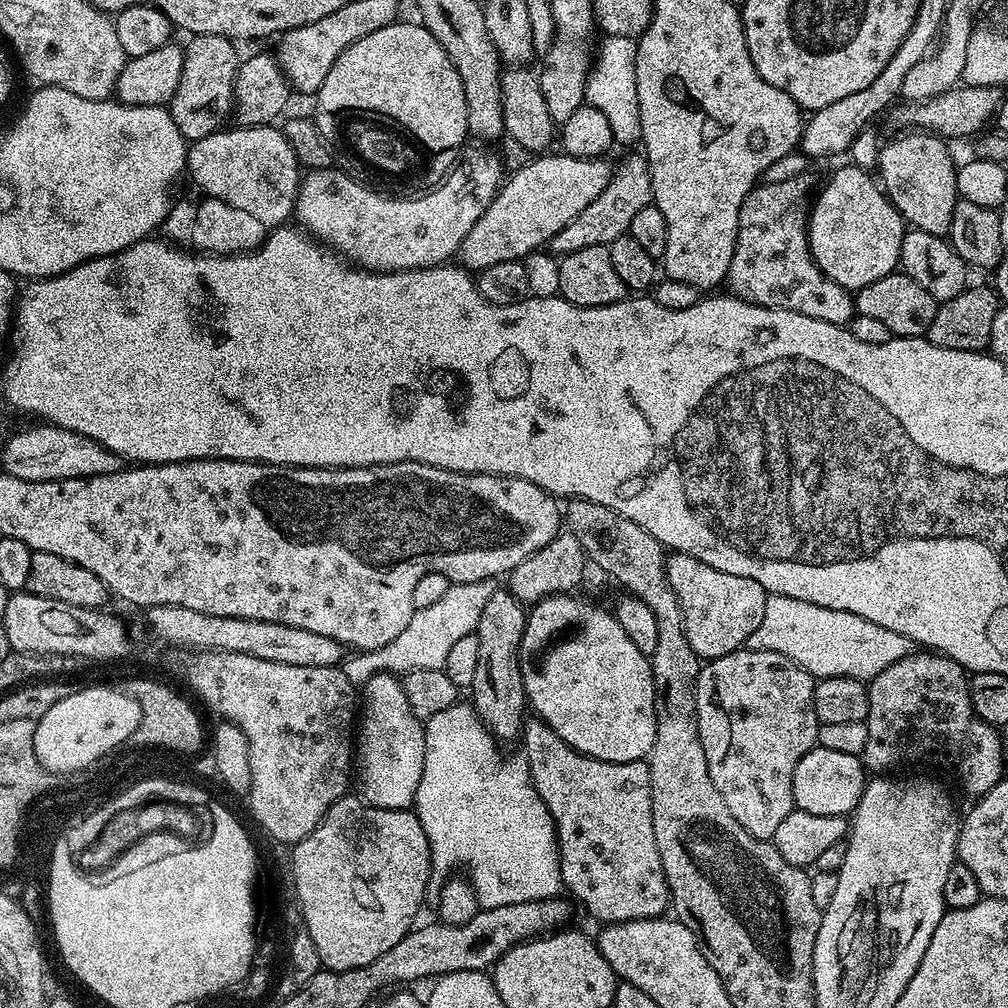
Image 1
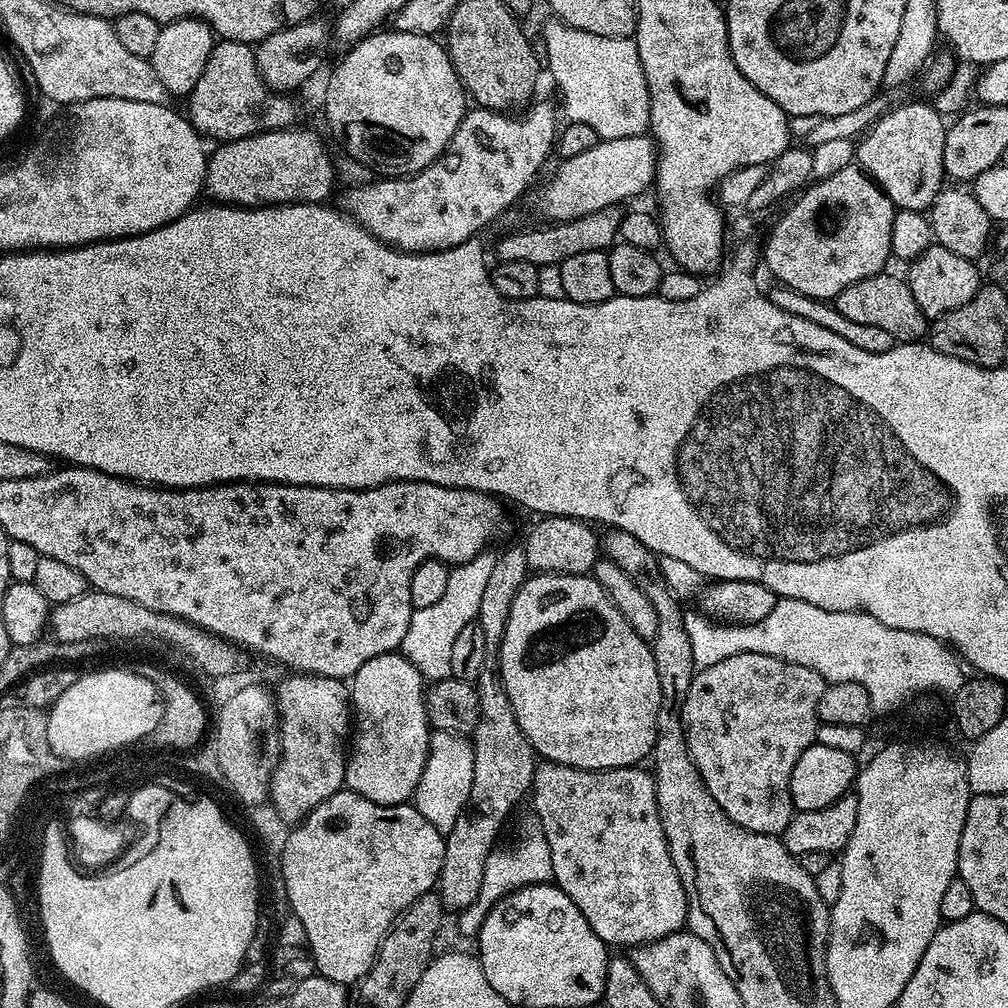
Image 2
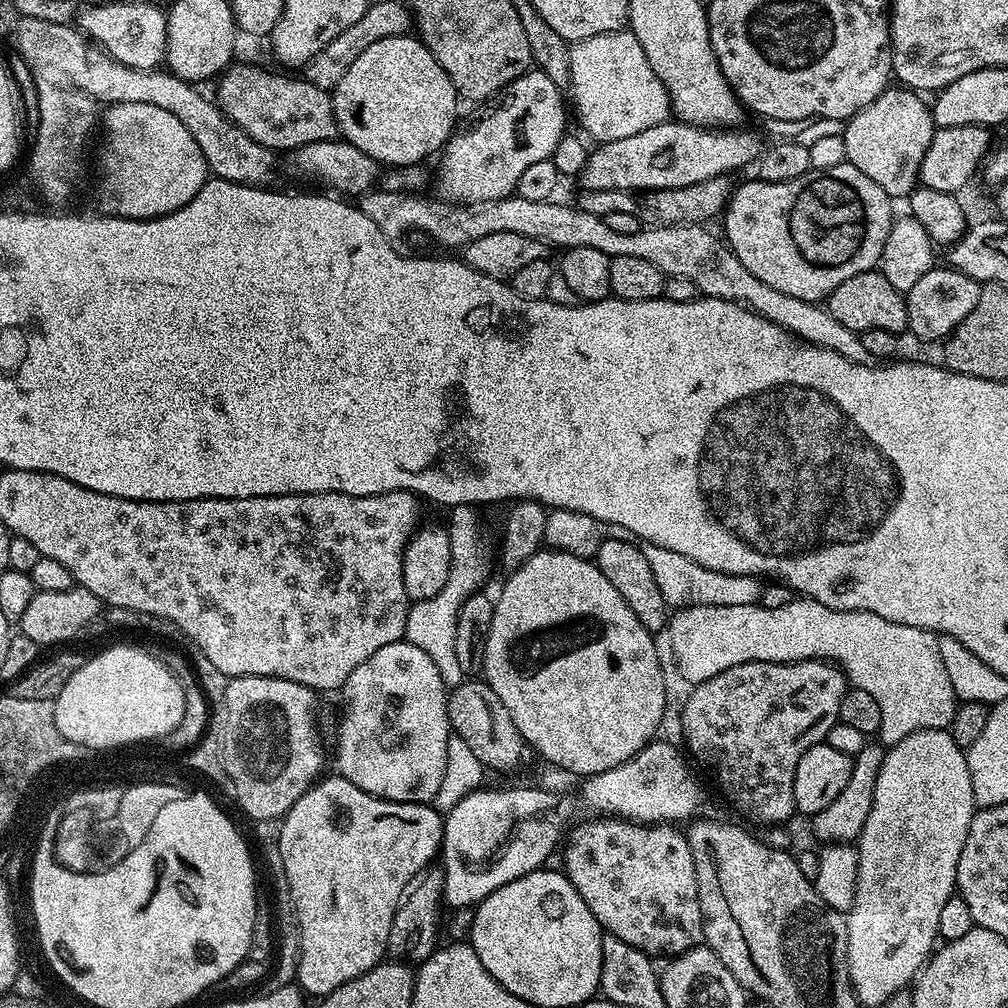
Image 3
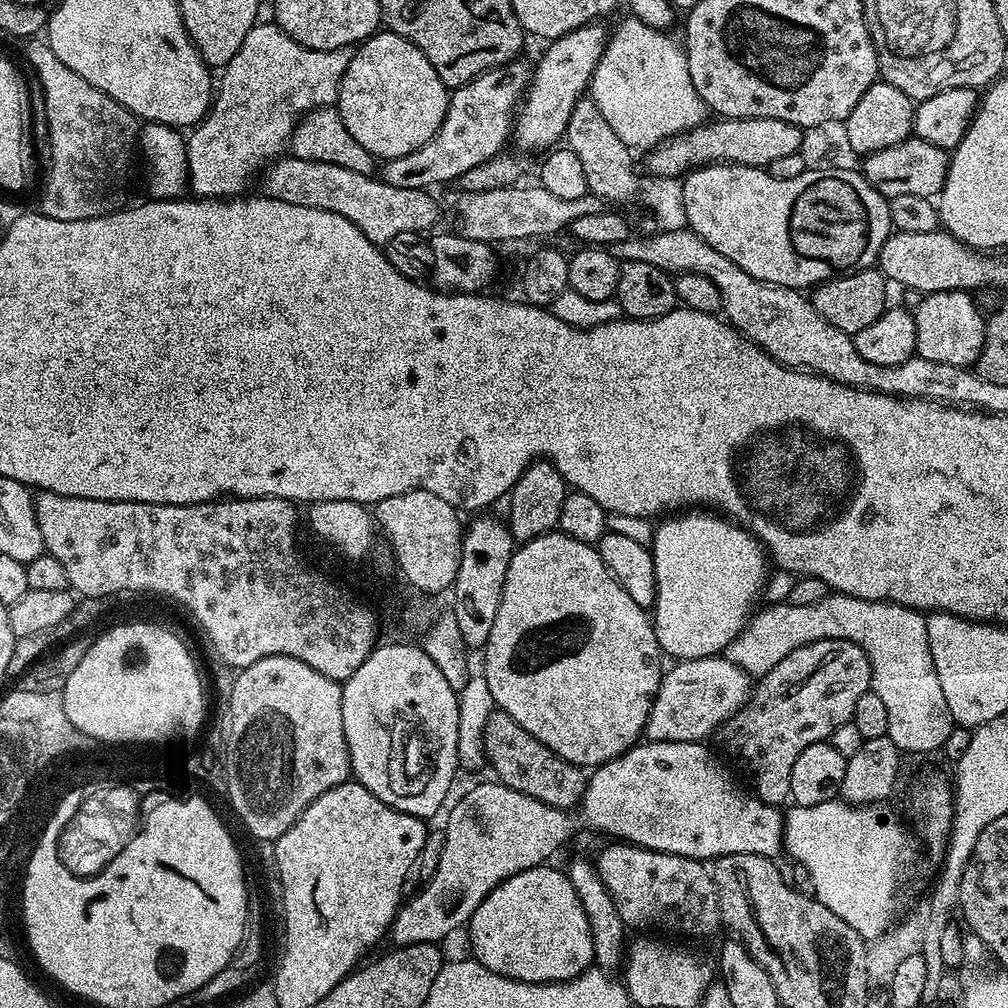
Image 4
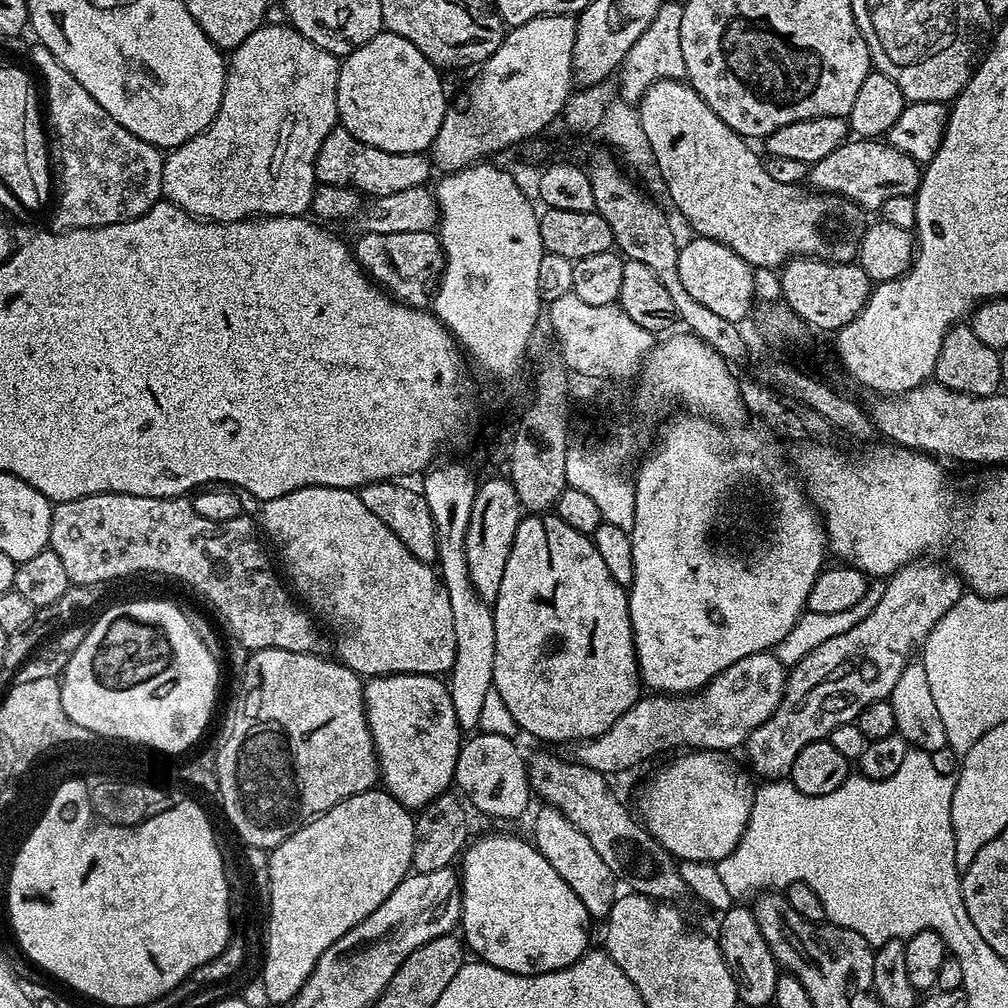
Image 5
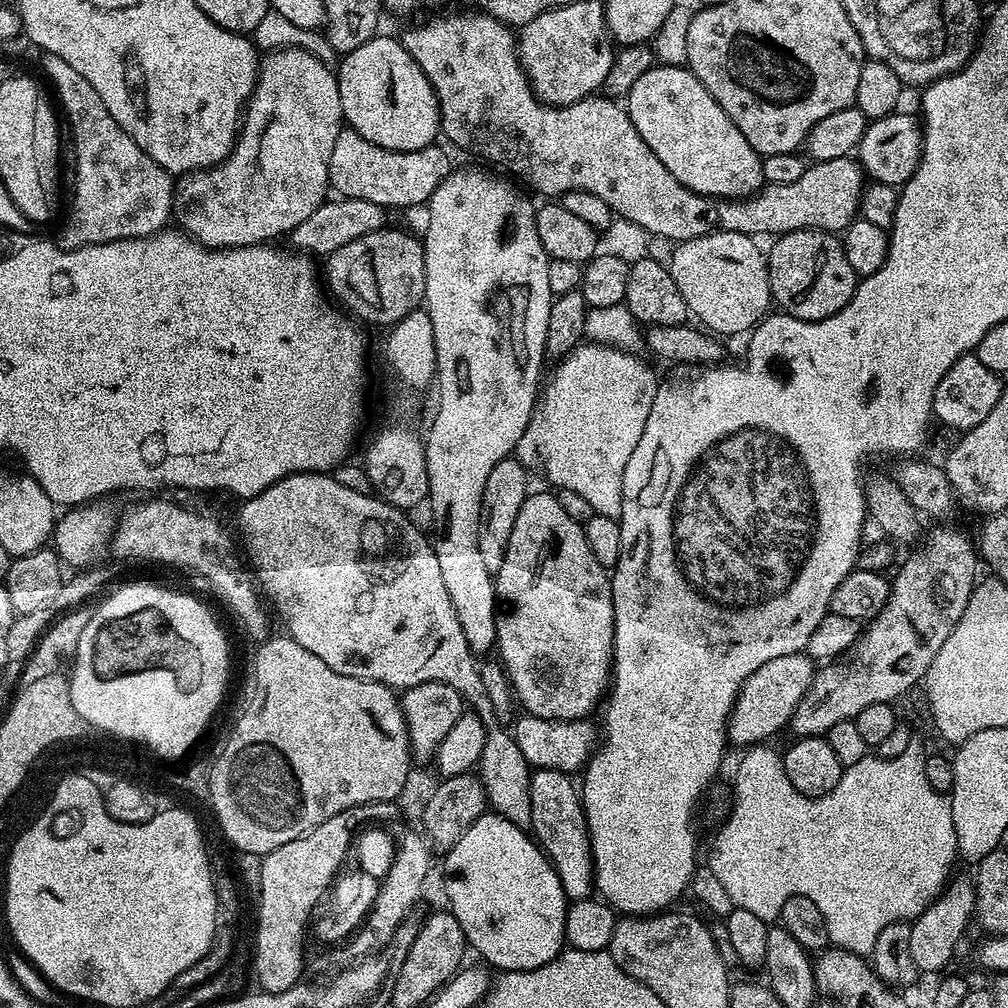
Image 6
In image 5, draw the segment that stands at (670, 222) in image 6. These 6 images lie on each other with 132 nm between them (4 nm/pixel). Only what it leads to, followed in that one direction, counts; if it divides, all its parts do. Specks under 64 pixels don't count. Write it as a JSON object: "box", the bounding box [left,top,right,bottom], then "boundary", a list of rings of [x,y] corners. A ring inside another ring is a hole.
{"box":[807,138,921,210],"boundary":[[[849,138],[842,146],[838,146],[838,150],[830,150],[830,154],[826,154],[826,158],[822,158],[817,164],[809,167],[807,183],[817,192],[844,196],[865,210],[871,210],[871,208],[879,210],[882,202],[886,202],[886,198],[898,198],[898,194],[915,196],[917,190],[920,189],[921,175],[921,165],[917,164],[914,158],[893,148],[891,144],[881,142],[876,138]]]}

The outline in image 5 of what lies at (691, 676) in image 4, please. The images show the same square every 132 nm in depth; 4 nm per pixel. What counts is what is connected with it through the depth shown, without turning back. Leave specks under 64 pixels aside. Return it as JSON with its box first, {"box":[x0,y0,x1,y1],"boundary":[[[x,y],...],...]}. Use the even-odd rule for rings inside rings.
{"box":[574,651,785,774],"boundary":[[[766,651],[750,654],[734,662],[734,666],[726,666],[726,670],[719,672],[710,683],[704,685],[702,690],[691,694],[685,696],[680,694],[641,695],[636,705],[626,710],[626,714],[622,714],[622,718],[618,718],[618,722],[614,722],[610,730],[598,734],[593,740],[583,741],[577,747],[580,749],[574,755],[574,760],[577,764],[592,767],[600,773],[611,774],[610,772],[624,772],[627,768],[650,759],[655,752],[668,752],[671,748],[727,753],[732,750],[728,748],[736,748],[739,744],[741,747],[747,741],[749,734],[758,726],[762,726],[762,722],[766,722],[770,714],[774,714],[774,710],[780,704],[780,699],[784,696],[785,679],[785,665],[780,664],[776,655],[771,651]]]}

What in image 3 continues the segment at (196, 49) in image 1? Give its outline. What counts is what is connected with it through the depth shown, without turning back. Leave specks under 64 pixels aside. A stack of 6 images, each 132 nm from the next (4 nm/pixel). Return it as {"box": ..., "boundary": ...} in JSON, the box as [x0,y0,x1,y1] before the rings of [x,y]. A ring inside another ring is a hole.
{"box":[215,63,338,153],"boundary":[[[233,63],[219,77],[220,89],[215,99],[218,107],[233,124],[250,134],[254,142],[277,153],[291,153],[310,142],[326,142],[338,136],[336,115],[332,105],[332,92],[314,86],[308,79],[295,80],[295,75],[278,76],[274,72],[263,72],[248,64]]]}

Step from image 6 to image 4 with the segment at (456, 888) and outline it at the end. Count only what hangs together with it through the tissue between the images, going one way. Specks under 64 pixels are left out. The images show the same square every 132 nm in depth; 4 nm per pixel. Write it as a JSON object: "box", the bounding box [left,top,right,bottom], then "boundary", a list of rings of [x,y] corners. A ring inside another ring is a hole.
{"box":[466,866,593,984],"boundary":[[[553,866],[528,868],[524,872],[506,878],[474,910],[468,919],[466,933],[472,939],[471,955],[494,974],[509,976],[531,984],[553,984],[574,978],[593,967],[592,931],[586,922],[586,910],[569,882],[567,875]]]}

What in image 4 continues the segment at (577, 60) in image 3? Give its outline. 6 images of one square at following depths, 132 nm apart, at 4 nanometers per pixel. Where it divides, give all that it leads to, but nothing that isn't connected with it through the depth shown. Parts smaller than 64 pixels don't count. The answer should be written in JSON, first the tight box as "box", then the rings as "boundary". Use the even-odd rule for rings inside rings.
{"box":[590,14,710,150],"boundary":[[[628,14],[625,17],[616,29],[611,29],[602,58],[598,58],[598,66],[592,72],[590,99],[598,106],[598,110],[602,110],[602,118],[606,118],[614,134],[618,134],[618,138],[622,138],[628,148],[651,150],[663,140],[705,123],[710,113],[698,90],[694,90],[694,82],[690,82],[690,66],[681,41],[671,40],[667,31],[646,26],[646,22],[637,16]]]}

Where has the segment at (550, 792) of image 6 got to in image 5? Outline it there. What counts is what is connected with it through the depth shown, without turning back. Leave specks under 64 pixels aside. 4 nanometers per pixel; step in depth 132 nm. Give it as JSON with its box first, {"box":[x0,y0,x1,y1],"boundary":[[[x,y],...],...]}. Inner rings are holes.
{"box":[532,806,618,918],"boundary":[[[540,806],[536,812],[536,821],[532,824],[532,836],[536,849],[544,855],[546,862],[550,862],[562,882],[566,882],[566,886],[570,886],[570,890],[578,894],[589,917],[607,918],[618,897],[618,879],[610,867],[602,862],[601,855],[590,846],[589,839],[582,834],[578,826],[568,821],[558,809]]]}

